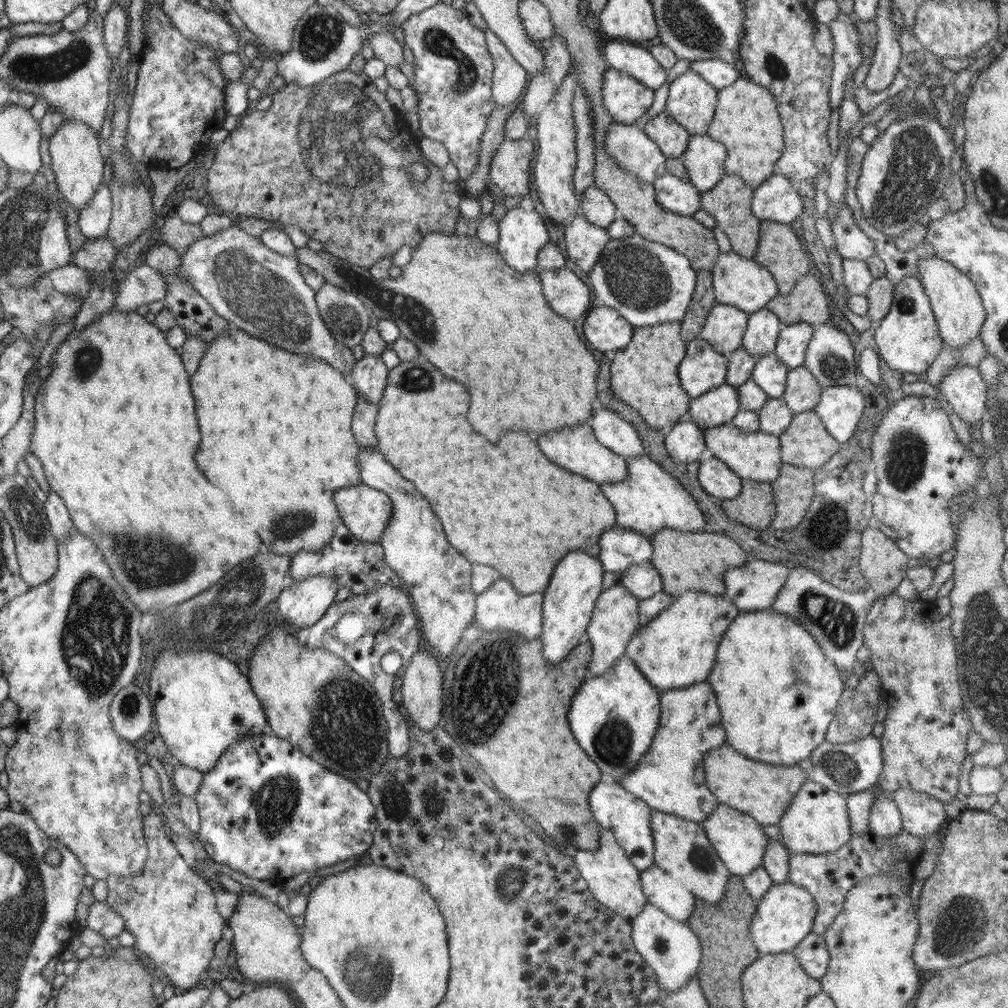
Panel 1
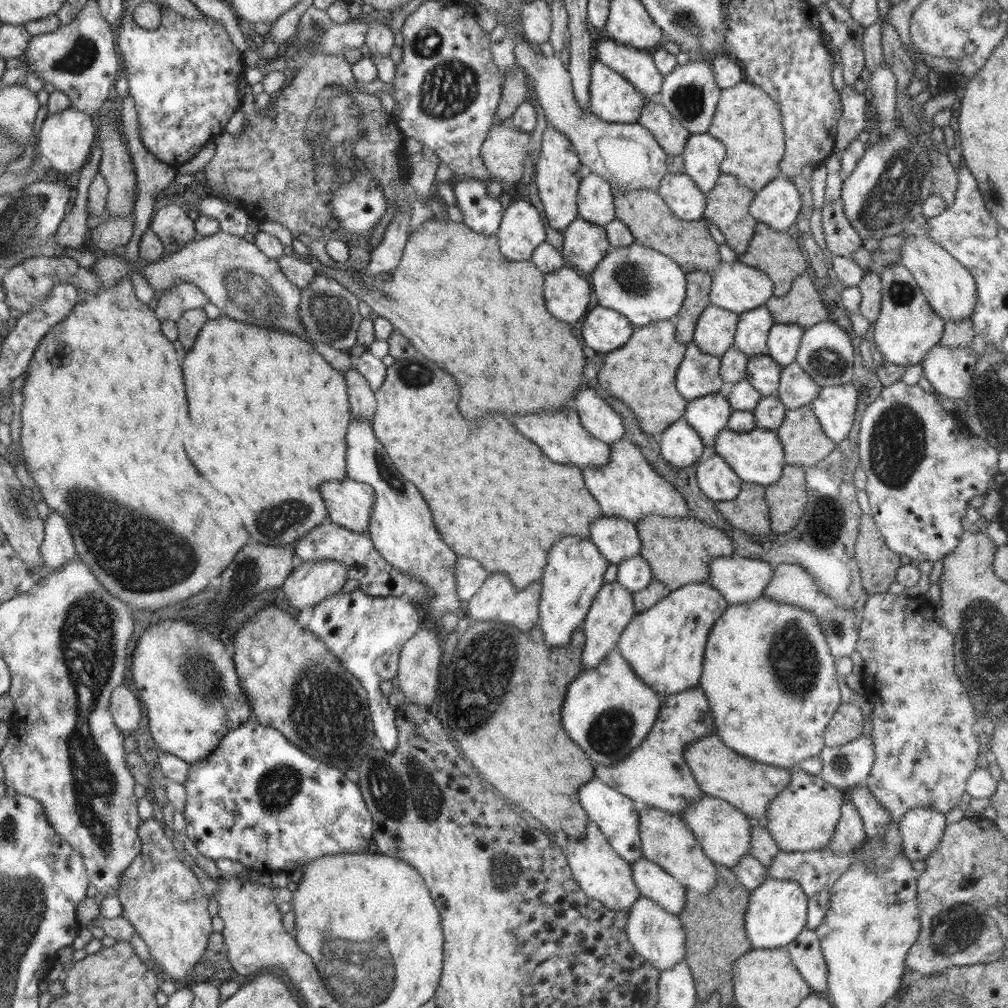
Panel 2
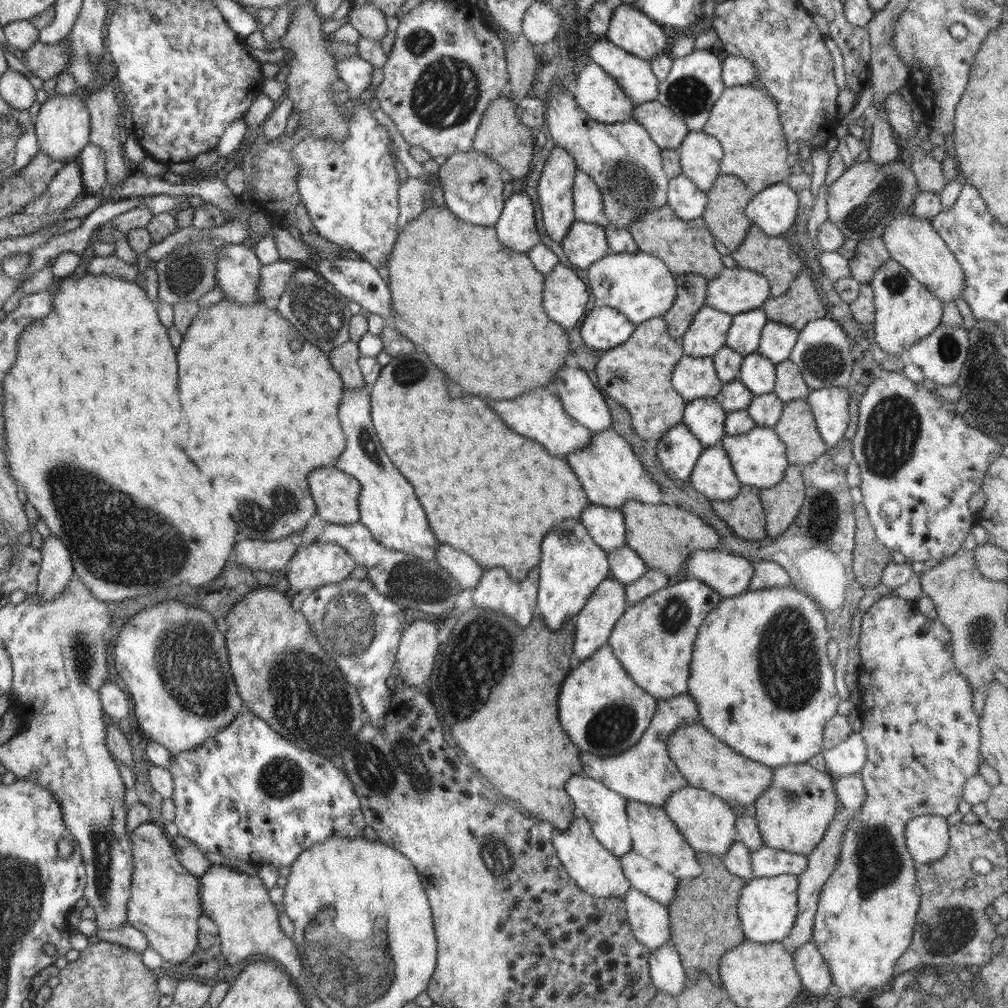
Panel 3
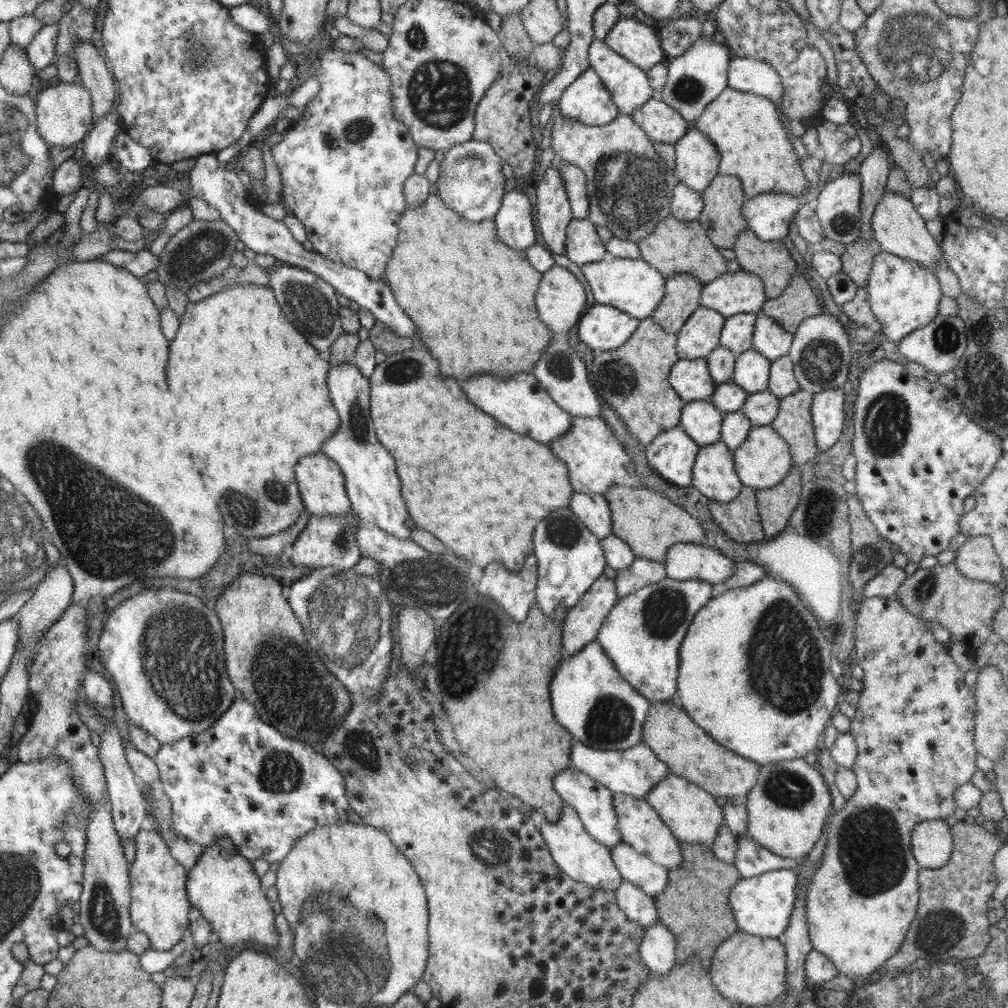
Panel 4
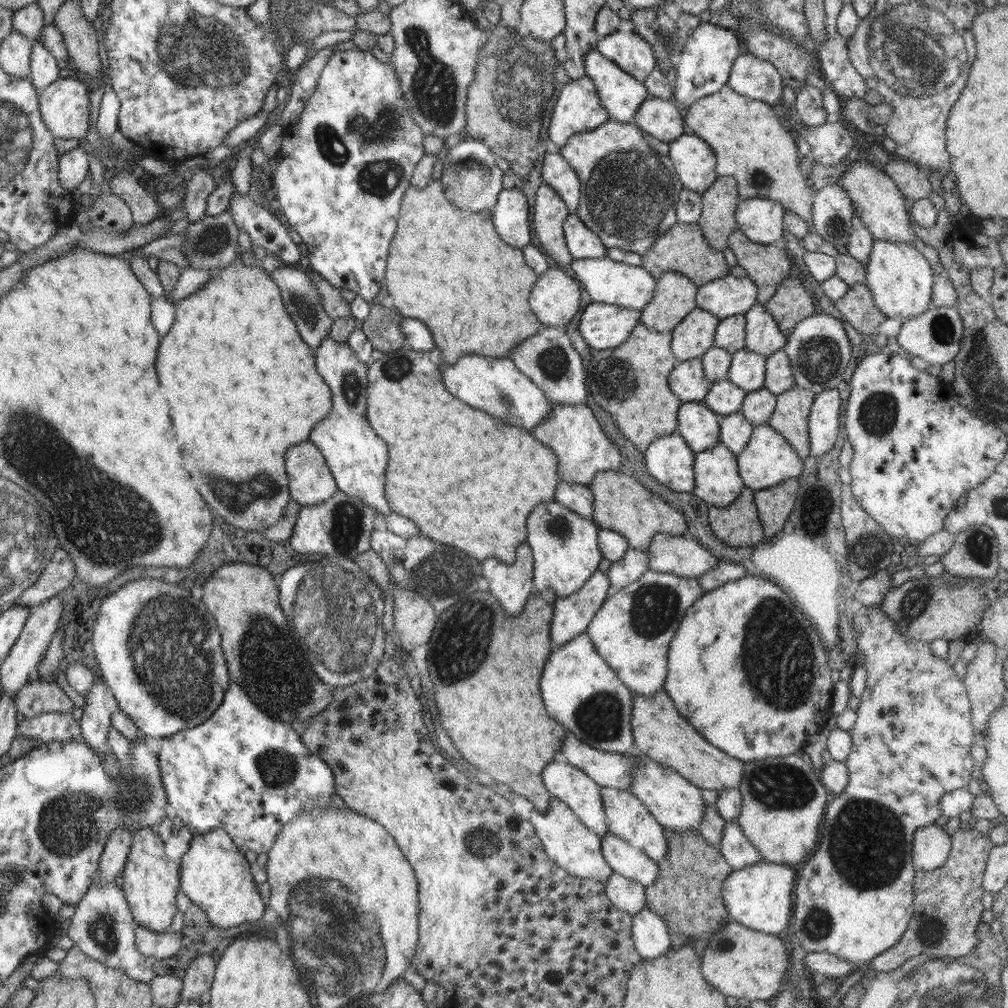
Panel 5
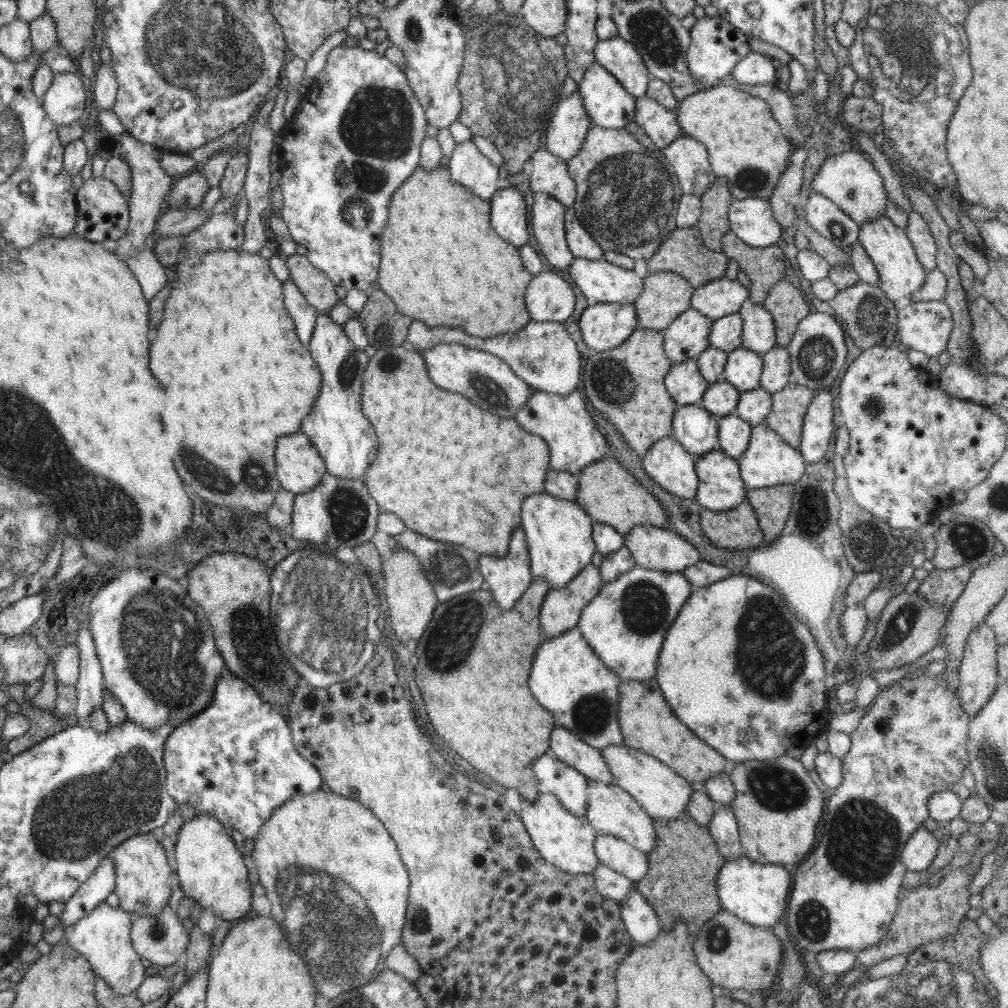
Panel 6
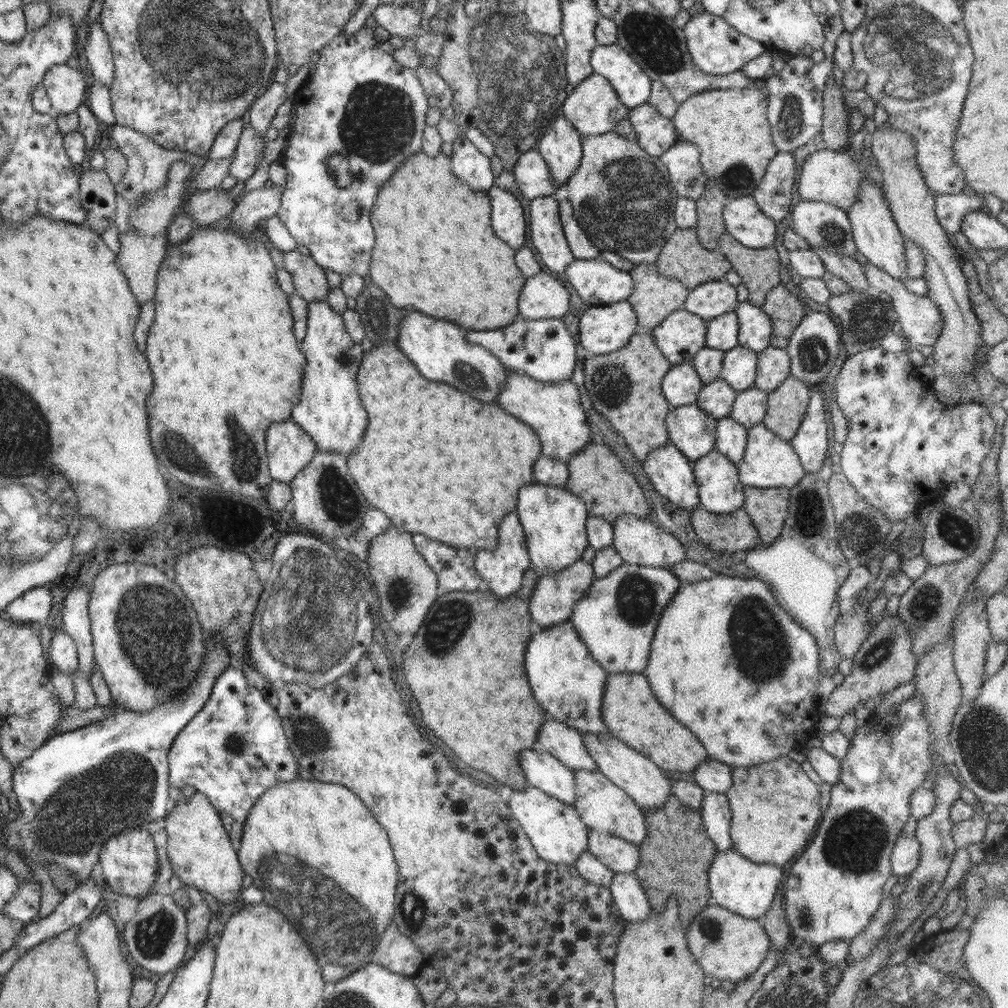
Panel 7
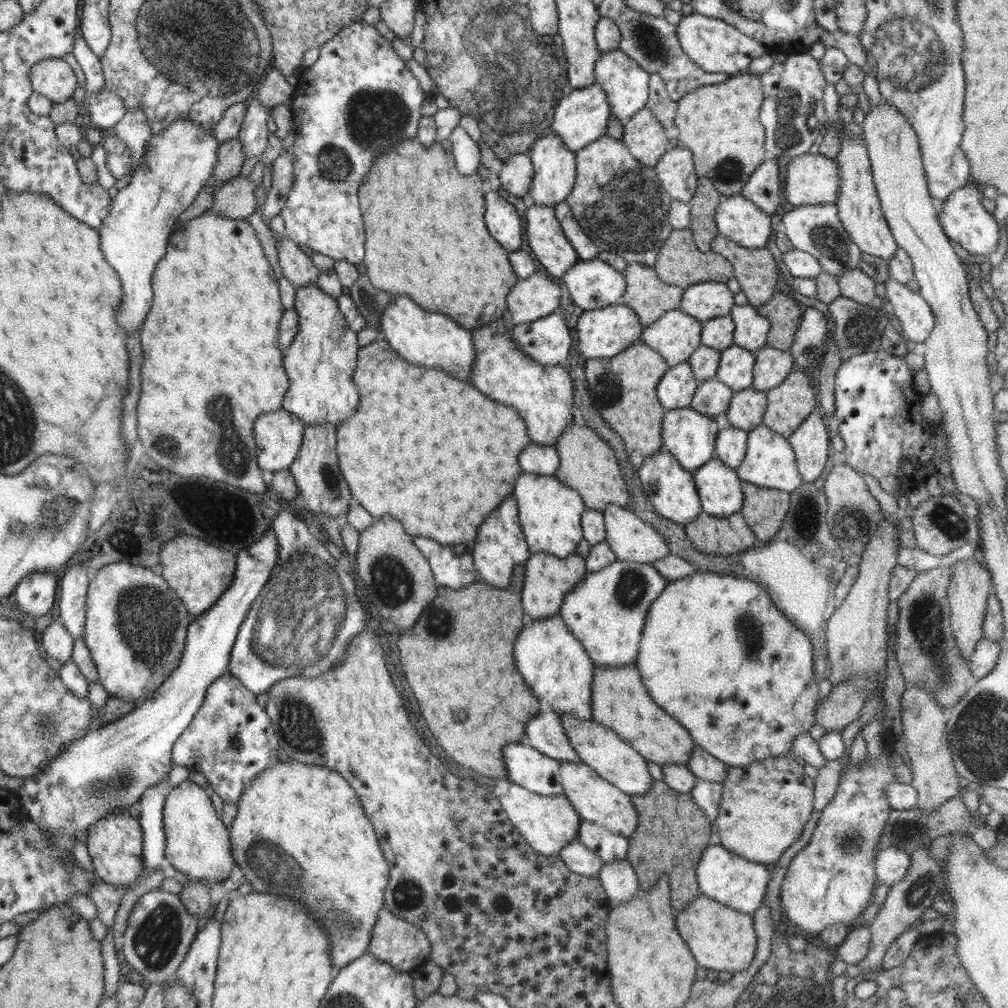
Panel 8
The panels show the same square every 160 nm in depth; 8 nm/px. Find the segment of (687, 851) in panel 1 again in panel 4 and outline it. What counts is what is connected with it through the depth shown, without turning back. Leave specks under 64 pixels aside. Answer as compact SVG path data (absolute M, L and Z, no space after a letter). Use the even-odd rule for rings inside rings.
M613 793L613 805L617 814L617 826L624 843L629 844L638 853L645 854L660 866L666 867L667 870L678 868L682 864L680 840L672 834L672 831L648 804L648 801L629 794Z

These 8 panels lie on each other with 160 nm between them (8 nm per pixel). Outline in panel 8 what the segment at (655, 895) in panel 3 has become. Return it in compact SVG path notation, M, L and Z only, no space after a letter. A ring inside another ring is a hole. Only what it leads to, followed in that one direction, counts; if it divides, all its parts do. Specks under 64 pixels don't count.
M590 821L580 823L577 839L586 849L597 854L604 863L626 860L630 848L625 836Z

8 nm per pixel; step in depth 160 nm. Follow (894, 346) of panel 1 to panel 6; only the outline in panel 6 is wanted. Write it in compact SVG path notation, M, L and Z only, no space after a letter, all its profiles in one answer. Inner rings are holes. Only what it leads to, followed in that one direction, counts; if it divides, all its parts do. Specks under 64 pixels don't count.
M880 215L860 226L858 241L874 263L879 276L879 288L885 292L889 300L898 304L898 307L912 303L912 294L920 290L928 272L917 259L912 242L906 237L905 230L895 226L885 215Z

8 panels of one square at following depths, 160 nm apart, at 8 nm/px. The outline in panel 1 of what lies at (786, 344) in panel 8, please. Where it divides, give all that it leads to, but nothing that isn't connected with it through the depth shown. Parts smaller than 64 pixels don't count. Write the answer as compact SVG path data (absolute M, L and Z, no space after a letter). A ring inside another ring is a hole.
M812 272L802 275L790 294L776 295L765 306L784 325L807 322L813 326L830 323L831 299Z

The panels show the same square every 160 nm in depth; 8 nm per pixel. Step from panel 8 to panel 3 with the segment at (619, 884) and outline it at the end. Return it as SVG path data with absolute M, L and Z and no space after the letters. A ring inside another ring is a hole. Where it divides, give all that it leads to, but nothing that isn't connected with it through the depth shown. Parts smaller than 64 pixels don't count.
M670 942L651 950L648 957L649 973L658 990L669 995L679 995L688 980L679 952Z

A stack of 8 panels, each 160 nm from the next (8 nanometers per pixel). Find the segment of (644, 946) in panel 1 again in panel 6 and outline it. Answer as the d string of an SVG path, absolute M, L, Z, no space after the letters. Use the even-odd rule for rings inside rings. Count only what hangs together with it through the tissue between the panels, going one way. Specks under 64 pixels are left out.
M598 863L593 875L597 891L618 904L627 899L628 893L635 889L635 881L626 878L623 874L614 872L612 868L605 864Z

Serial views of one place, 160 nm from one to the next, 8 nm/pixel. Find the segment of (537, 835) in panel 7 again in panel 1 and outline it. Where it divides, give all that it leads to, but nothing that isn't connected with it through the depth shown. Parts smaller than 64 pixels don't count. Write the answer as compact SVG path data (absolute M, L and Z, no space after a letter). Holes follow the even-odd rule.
M602 829L599 832L599 844L600 848L594 851L578 849L573 856L575 865L598 902L631 920L640 914L643 906L648 903L642 890L641 871L628 860L626 853L609 830Z

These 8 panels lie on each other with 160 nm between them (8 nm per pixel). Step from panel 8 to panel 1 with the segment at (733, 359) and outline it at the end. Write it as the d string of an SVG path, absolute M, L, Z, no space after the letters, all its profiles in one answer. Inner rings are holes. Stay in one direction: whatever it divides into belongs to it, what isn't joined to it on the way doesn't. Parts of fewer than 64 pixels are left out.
M772 352L757 359L751 380L766 392L769 398L780 398L786 388L788 372L787 366Z

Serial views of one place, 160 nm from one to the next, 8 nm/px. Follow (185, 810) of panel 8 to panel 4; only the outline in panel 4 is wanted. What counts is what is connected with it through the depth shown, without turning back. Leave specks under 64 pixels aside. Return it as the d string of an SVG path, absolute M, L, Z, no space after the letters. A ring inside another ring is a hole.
M228 837L215 840L208 850L202 852L200 860L189 870L186 881L186 892L190 904L198 909L202 916L211 924L212 930L226 946L244 947L248 940L255 940L268 948L278 946L278 933L274 927L274 911L268 902L266 893L260 889L260 879L254 872L251 862L242 858L237 852L236 845Z

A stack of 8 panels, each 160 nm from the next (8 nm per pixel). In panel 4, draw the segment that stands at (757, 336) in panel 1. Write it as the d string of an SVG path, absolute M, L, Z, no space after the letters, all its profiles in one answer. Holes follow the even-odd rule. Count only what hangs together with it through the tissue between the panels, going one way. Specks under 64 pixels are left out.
M740 313L725 318L719 345L731 350L736 356L752 346L752 335L757 313Z

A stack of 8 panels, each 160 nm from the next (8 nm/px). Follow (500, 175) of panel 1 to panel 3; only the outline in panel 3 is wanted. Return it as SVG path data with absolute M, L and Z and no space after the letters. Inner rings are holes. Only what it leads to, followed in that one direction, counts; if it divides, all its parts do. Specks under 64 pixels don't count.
M498 95L498 98L494 102L490 102L490 106L484 110L482 122L473 138L473 148L490 156L498 164L498 168L510 172L514 179L522 178L528 174L535 146L535 132L526 128L518 120L516 106L516 102L509 95Z

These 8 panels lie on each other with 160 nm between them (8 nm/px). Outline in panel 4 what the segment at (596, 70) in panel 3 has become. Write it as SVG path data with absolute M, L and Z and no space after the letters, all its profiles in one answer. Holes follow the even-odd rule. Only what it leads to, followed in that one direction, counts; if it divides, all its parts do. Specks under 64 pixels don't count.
M592 68L571 82L558 102L562 117L586 126L610 124L620 113L612 101L610 91Z

